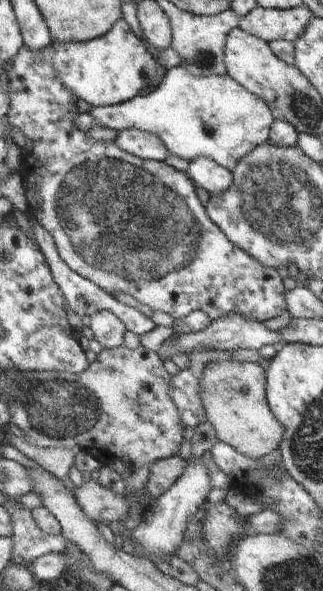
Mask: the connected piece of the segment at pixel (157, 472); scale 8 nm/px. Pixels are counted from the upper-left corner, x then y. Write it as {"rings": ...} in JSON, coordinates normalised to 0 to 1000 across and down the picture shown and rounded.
{"rings":[[[551,768],[480,780],[464,792],[464,809],[449,826],[467,841],[489,843],[536,822],[560,805],[573,778]]]}

